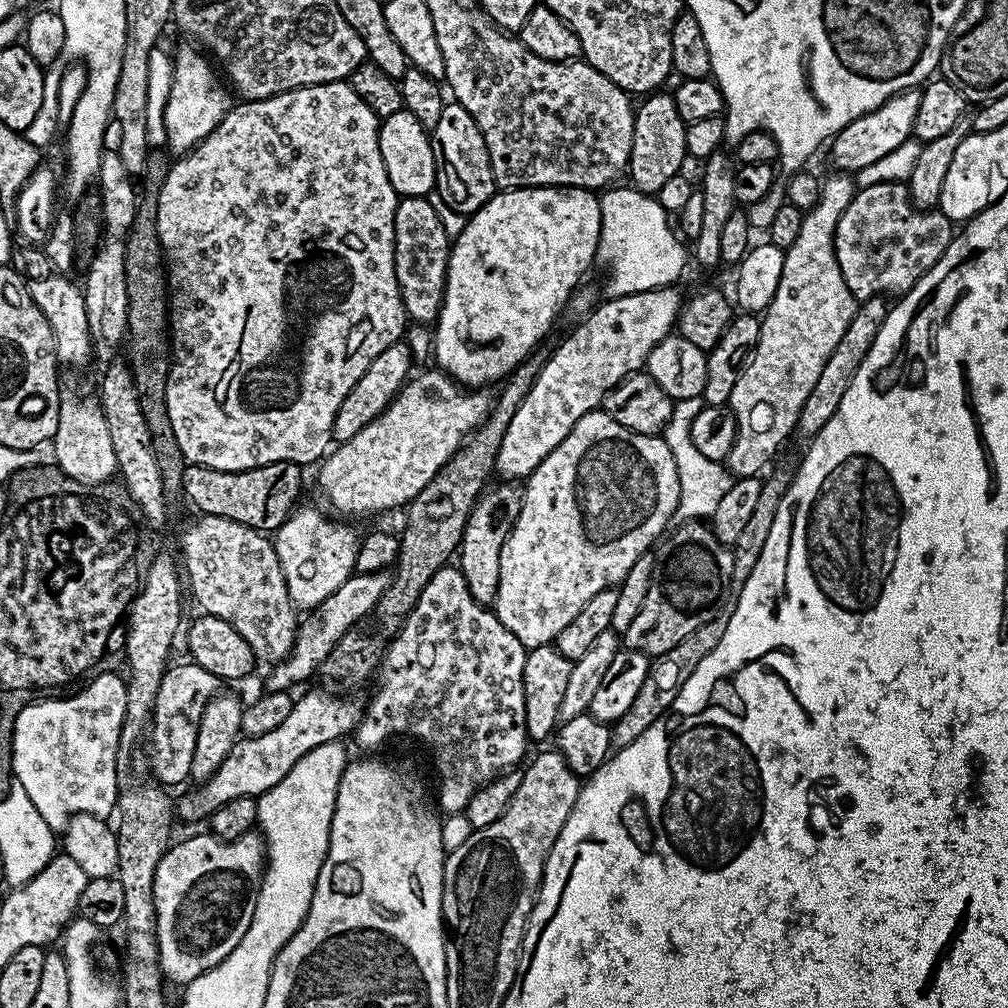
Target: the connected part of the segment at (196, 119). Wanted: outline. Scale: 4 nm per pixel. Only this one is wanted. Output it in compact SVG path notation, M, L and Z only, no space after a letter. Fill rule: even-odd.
M188 44L174 52L170 98L166 100L164 111L164 125L168 135L166 144L176 154L187 154L201 144L216 129L218 122L222 122L222 118L234 104L233 97L213 61L199 47Z

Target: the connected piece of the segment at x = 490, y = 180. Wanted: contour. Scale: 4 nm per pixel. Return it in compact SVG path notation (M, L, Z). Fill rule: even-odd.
M445 103L438 117L438 126L430 129L430 139L433 143L432 153L436 155L435 195L440 196L450 210L465 214L477 212L498 191L494 170L490 166L490 154L486 150L486 138L482 138L478 122L474 122L474 118L470 118L470 110L460 104Z

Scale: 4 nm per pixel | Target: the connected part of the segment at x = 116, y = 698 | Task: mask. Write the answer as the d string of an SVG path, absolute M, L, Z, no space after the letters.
M101 671L99 675L100 676L93 675L91 679L87 681L89 684L86 685L81 692L76 692L73 696L66 697L65 700L40 700L37 704L36 701L30 702L18 714L18 718L12 727L12 751L10 753L10 759L12 759L12 772L16 775L13 776L15 783L20 784L22 790L26 790L30 802L34 802L38 814L42 814L44 821L54 830L64 829L64 827L68 825L68 820L78 814L108 818L111 812L113 815L114 809L118 804L118 787L116 788L118 769L116 766L116 756L120 753L120 731L124 725L124 715L126 714L126 690L128 689L128 685L125 677L116 672Z

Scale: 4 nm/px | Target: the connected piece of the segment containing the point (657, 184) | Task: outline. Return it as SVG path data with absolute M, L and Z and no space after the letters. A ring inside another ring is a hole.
M656 90L645 95L644 100L635 109L634 142L630 146L630 158L626 169L632 175L631 187L639 192L655 194L662 190L662 185L670 178L680 175L682 158L688 155L686 150L686 130L682 114L678 114L678 106L667 91Z

